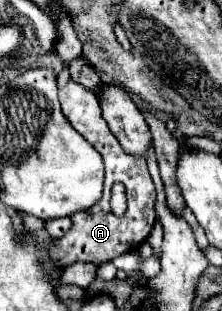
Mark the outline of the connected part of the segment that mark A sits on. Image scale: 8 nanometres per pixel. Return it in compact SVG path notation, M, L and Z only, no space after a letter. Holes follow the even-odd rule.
M70 81L66 87L62 87L58 91L58 95L60 95L60 105L62 105L66 119L104 157L106 183L104 183L102 199L94 207L90 207L90 211L82 211L78 215L72 215L72 229L62 239L54 241L52 255L60 267L68 267L68 265L78 263L78 261L102 265L102 263L108 263L122 253L134 251L142 241L146 241L146 237L156 221L156 217L154 217L154 201L156 201L154 183L152 183L152 177L148 173L146 163L142 163L142 159L134 159L134 155L126 155L126 151L122 151L118 139L114 139L112 131L108 129L108 123L104 121L104 117L100 113L100 103L98 103L98 97L94 93L86 91L78 83ZM116 181L124 183L124 187L126 187L128 209L122 217L116 217L110 209L110 191L112 191L112 185Z

